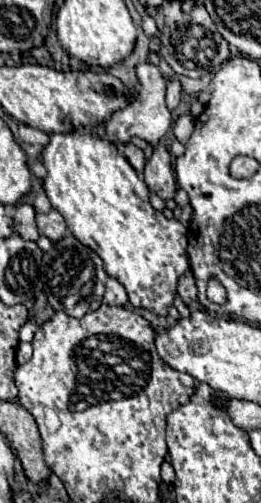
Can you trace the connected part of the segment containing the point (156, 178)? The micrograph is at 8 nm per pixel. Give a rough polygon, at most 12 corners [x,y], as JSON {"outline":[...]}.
{"outline":[[163,140],[153,146],[143,176],[163,200],[175,196],[171,154]]}

